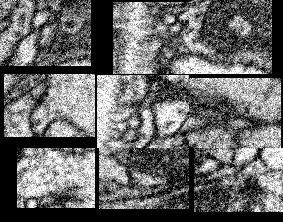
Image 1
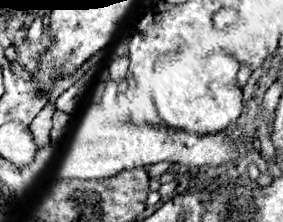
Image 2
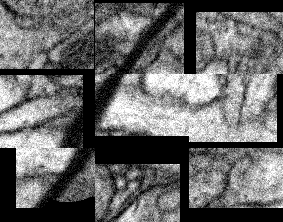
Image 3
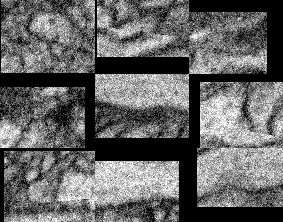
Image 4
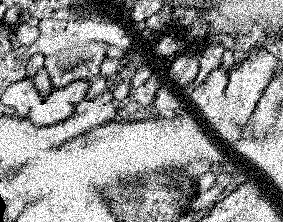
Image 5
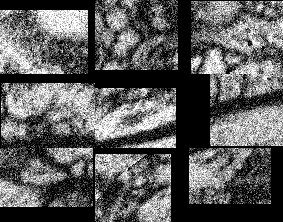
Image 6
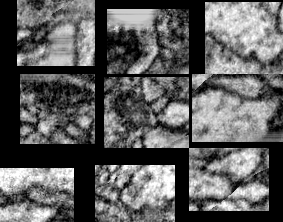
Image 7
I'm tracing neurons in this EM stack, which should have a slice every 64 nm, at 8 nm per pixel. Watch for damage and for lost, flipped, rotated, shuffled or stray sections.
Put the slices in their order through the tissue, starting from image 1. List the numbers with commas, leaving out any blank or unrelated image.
1, 2, 3, 4, 5, 6, 7

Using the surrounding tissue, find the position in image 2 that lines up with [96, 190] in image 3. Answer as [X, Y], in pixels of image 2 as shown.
[127, 191]

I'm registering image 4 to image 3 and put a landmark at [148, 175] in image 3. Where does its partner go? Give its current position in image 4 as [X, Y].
[107, 113]

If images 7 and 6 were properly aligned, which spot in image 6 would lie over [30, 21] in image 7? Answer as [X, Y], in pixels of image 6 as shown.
[157, 27]

